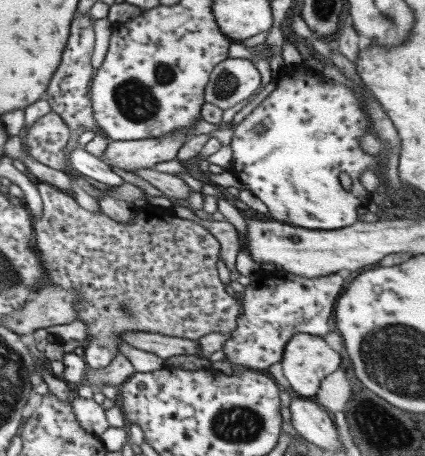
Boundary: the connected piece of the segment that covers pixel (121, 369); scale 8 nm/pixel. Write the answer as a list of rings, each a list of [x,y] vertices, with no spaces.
[[[118,353],[111,360],[108,366],[103,367],[100,370],[88,368],[85,370],[83,379],[76,385],[89,383],[93,390],[98,390],[98,385],[111,385],[118,386],[126,379],[128,379],[133,373],[134,368],[127,357]]]

